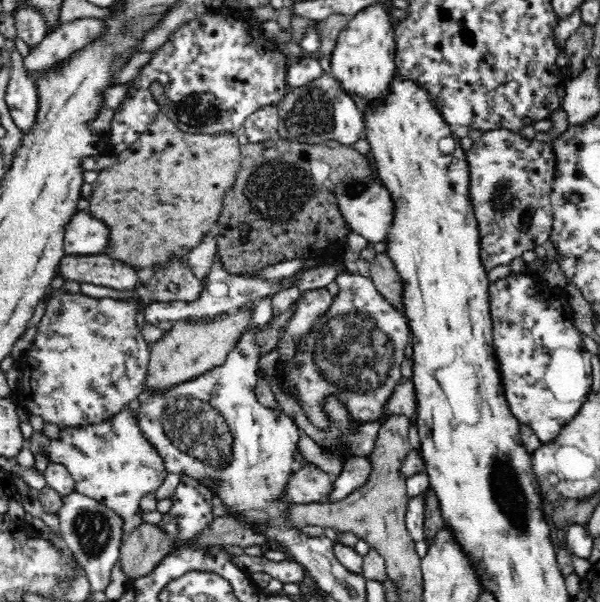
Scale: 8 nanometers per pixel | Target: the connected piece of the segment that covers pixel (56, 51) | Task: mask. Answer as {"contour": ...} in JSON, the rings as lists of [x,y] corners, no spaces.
{"contour":[[[79,18],[68,23],[63,23],[53,32],[47,33],[47,36],[41,40],[39,46],[30,50],[30,54],[23,58],[23,67],[28,71],[37,72],[37,70],[45,70],[49,66],[53,66],[55,62],[61,62],[65,58],[73,55],[79,50],[83,50],[85,46],[89,46],[91,41],[100,39],[104,35],[104,20],[97,18]]]}

